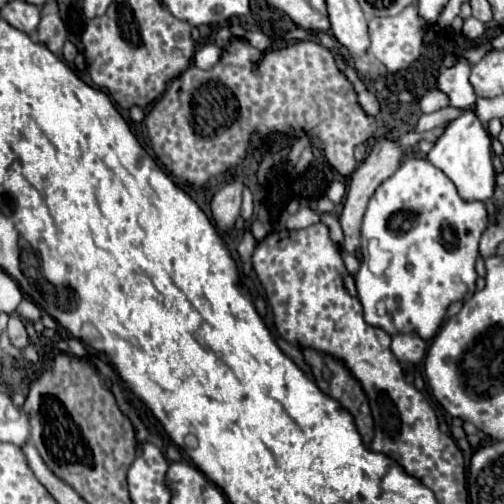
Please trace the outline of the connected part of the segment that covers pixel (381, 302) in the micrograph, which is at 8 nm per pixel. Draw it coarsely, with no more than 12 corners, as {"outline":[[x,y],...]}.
{"outline":[[408,157],[368,201],[364,319],[430,341],[476,291],[484,203]]}

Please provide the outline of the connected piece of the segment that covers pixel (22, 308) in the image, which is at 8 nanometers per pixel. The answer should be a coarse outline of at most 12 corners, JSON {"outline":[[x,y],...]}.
{"outline":[[28,297],[16,311],[22,323],[40,321],[42,309]]}

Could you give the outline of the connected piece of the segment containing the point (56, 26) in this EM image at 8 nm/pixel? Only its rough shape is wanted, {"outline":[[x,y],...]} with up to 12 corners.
{"outline":[[56,1],[42,11],[38,43],[60,55],[66,27]]}

